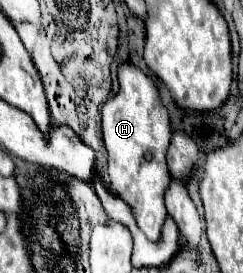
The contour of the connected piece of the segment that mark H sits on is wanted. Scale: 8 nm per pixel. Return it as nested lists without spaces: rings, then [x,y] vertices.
[[[133,63],[119,65],[119,93],[101,107],[103,115],[103,141],[109,153],[109,179],[111,189],[135,213],[141,231],[157,241],[161,235],[165,209],[165,189],[169,185],[169,169],[165,151],[171,139],[171,123],[167,107],[161,103],[157,85]]]

